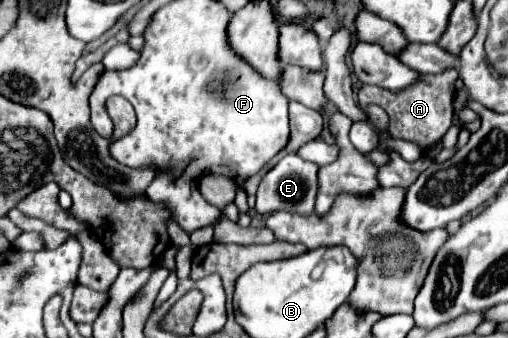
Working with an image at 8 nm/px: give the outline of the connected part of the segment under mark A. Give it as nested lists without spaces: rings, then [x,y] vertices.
[[[448,68],[440,74],[420,74],[420,78],[410,84],[410,88],[404,88],[400,92],[390,92],[386,88],[378,86],[362,86],[358,92],[358,104],[360,108],[368,108],[370,104],[376,104],[384,108],[388,114],[388,132],[392,138],[408,140],[418,144],[422,150],[432,148],[436,142],[442,140],[446,130],[452,126],[452,116],[454,116],[454,82],[458,78],[458,70]]]

